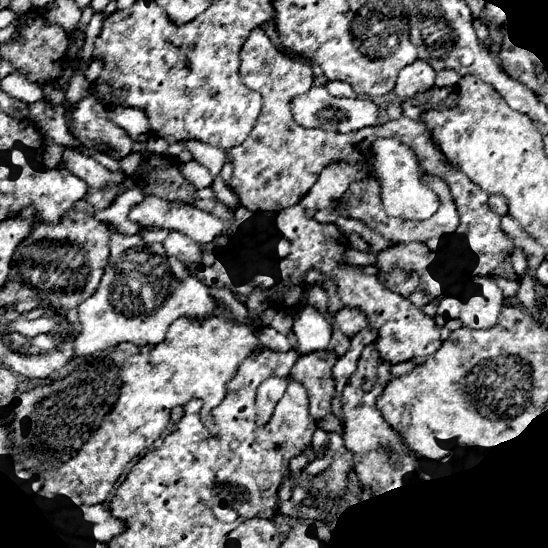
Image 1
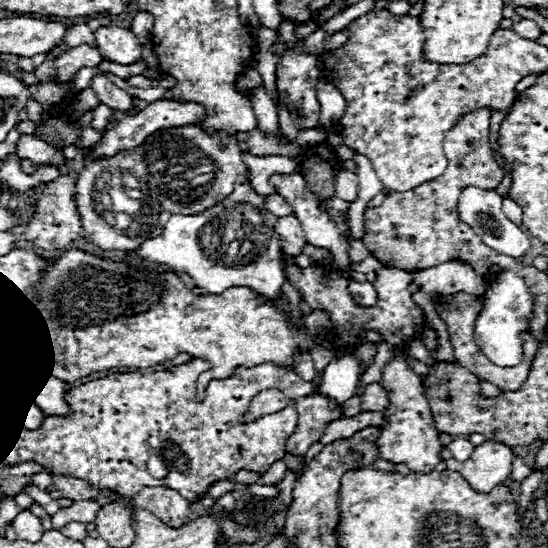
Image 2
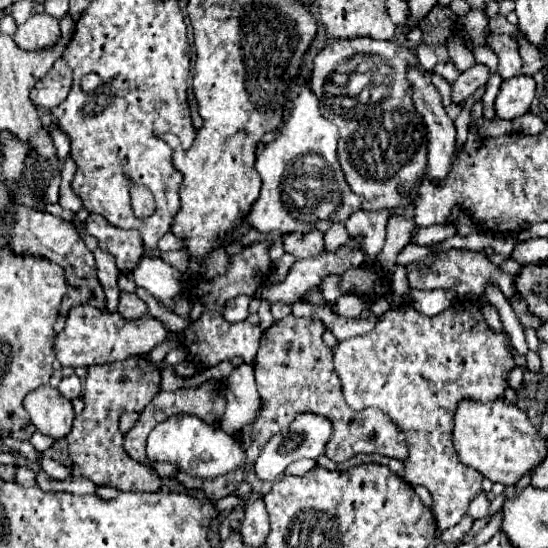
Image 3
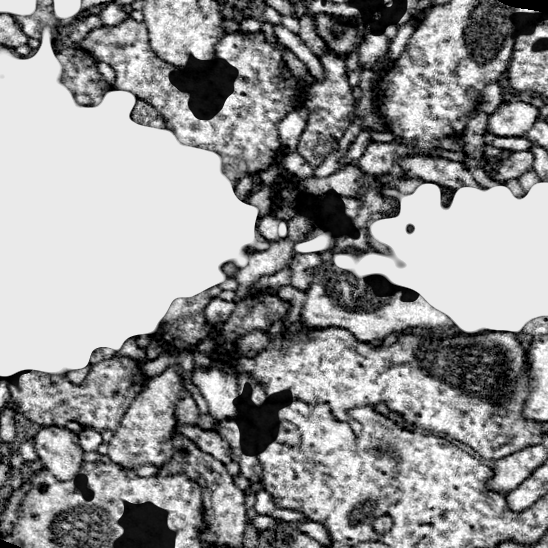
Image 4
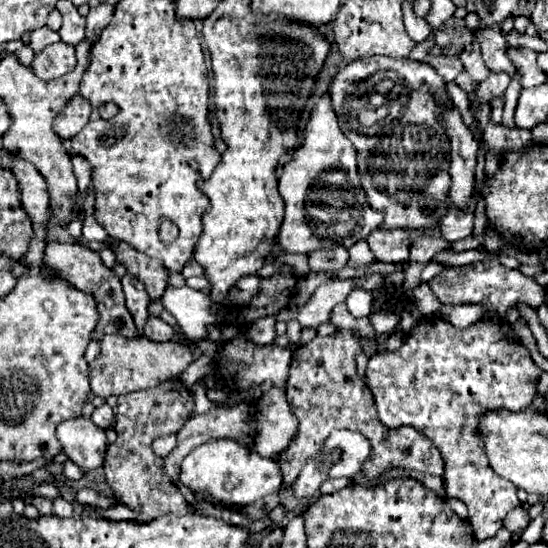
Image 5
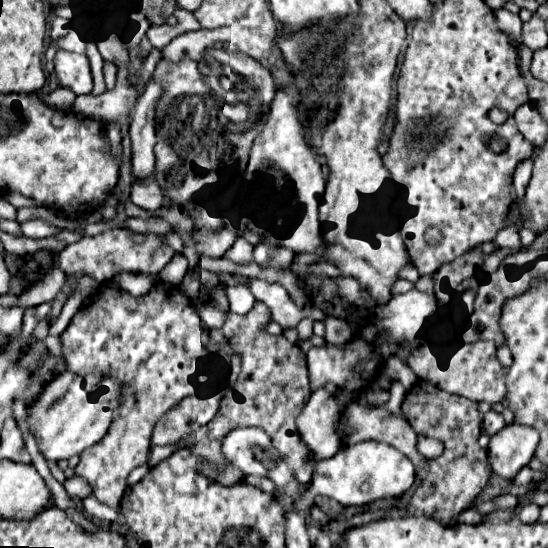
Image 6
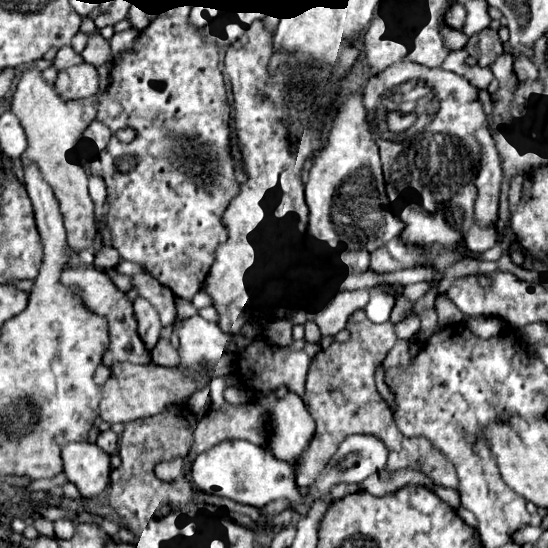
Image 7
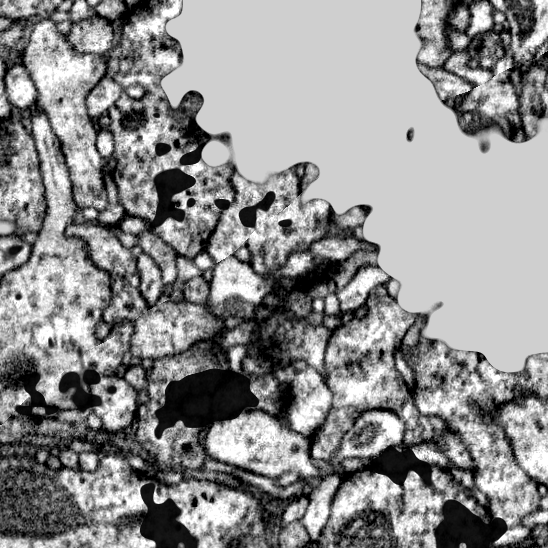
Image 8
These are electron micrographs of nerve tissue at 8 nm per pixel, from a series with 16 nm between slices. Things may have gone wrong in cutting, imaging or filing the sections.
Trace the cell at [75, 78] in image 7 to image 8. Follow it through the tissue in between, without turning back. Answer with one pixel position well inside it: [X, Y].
[94, 37]

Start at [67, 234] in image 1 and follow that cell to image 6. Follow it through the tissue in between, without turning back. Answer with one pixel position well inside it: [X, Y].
[198, 122]

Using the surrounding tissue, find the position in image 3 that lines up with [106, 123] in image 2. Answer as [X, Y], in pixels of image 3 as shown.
[438, 76]

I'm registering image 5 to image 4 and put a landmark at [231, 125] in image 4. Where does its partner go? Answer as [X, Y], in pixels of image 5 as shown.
[445, 374]

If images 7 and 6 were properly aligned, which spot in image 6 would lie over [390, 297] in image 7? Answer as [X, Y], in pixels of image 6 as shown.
[230, 286]

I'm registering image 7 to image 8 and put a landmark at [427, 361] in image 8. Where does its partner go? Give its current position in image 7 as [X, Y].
[409, 383]

